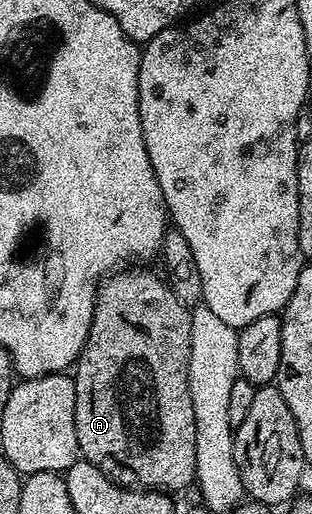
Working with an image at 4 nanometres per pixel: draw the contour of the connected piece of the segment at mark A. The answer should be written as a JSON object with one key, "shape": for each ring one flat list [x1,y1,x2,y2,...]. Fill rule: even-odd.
{"shape":[[127,267,116,271,99,286,99,294,95,296,93,323,89,327,89,335,85,339,85,347,79,353,79,360,73,366,75,378,75,426,77,427,77,443,82,460,91,461,107,474,116,485,154,489,156,491,172,491,183,489,195,481,197,467,197,423,193,415,193,399,189,391,189,351,191,350,191,309,183,304,177,295,173,295,171,286,162,276,150,273,147,267]]}

